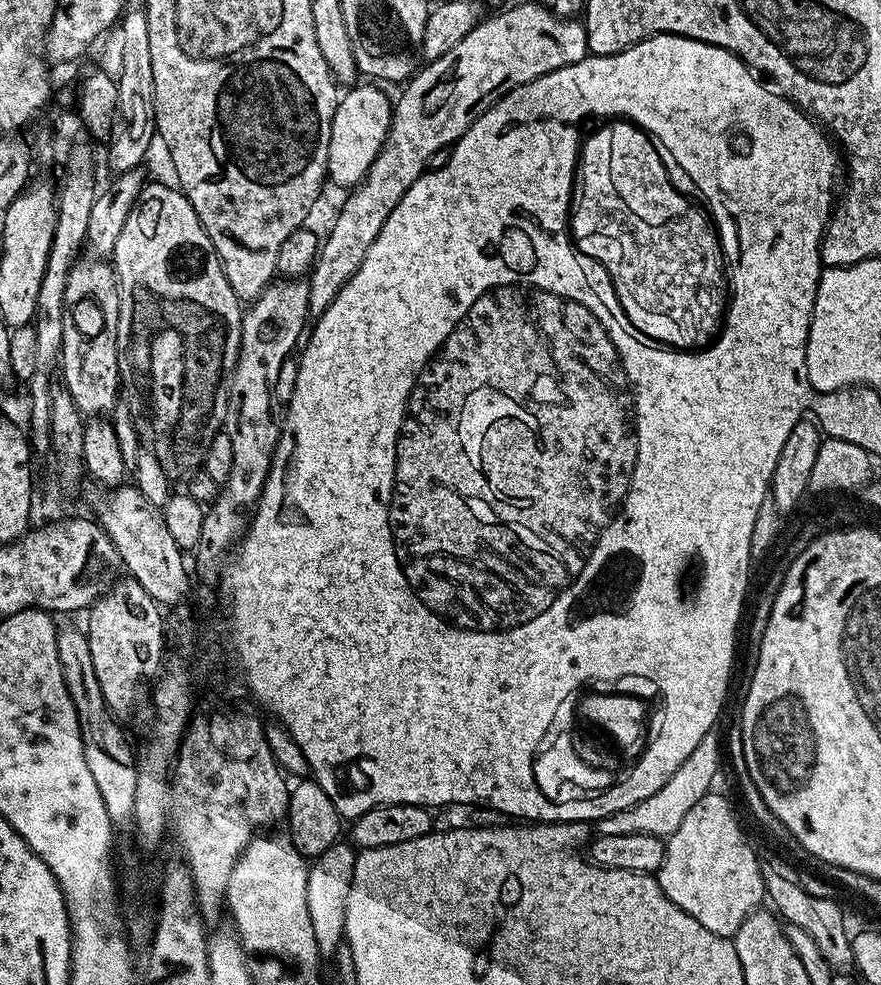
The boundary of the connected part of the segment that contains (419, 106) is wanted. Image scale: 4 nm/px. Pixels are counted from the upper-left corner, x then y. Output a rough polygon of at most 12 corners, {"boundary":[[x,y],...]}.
{"boundary":[[539,2],[481,19],[395,97],[307,277],[350,282],[435,152],[503,93],[589,55]]}

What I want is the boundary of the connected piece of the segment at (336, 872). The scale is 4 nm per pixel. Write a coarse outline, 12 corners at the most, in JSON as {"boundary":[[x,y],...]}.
{"boundary":[[337,841],[309,865],[306,906],[321,959],[343,943],[357,851]]}

